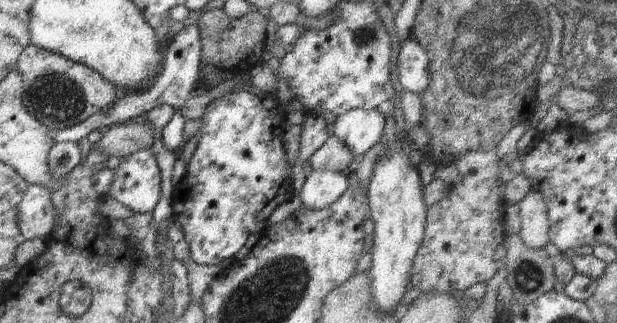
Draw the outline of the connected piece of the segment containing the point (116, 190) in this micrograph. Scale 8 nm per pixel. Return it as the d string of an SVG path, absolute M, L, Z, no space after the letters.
M142 149L134 154L121 158L121 164L116 171L108 194L134 212L153 212L160 200L160 169L155 159L156 151Z

